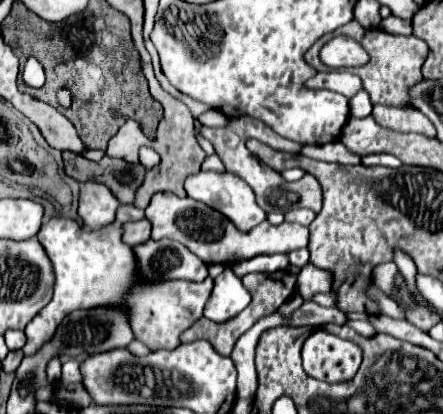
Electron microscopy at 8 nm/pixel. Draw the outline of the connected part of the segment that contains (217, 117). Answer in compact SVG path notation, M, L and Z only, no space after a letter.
M210 109L210 111L202 113L202 115L198 117L198 121L200 121L202 125L206 125L206 127L226 127L226 125L228 125L228 119L226 119L220 111L216 111L216 109Z

